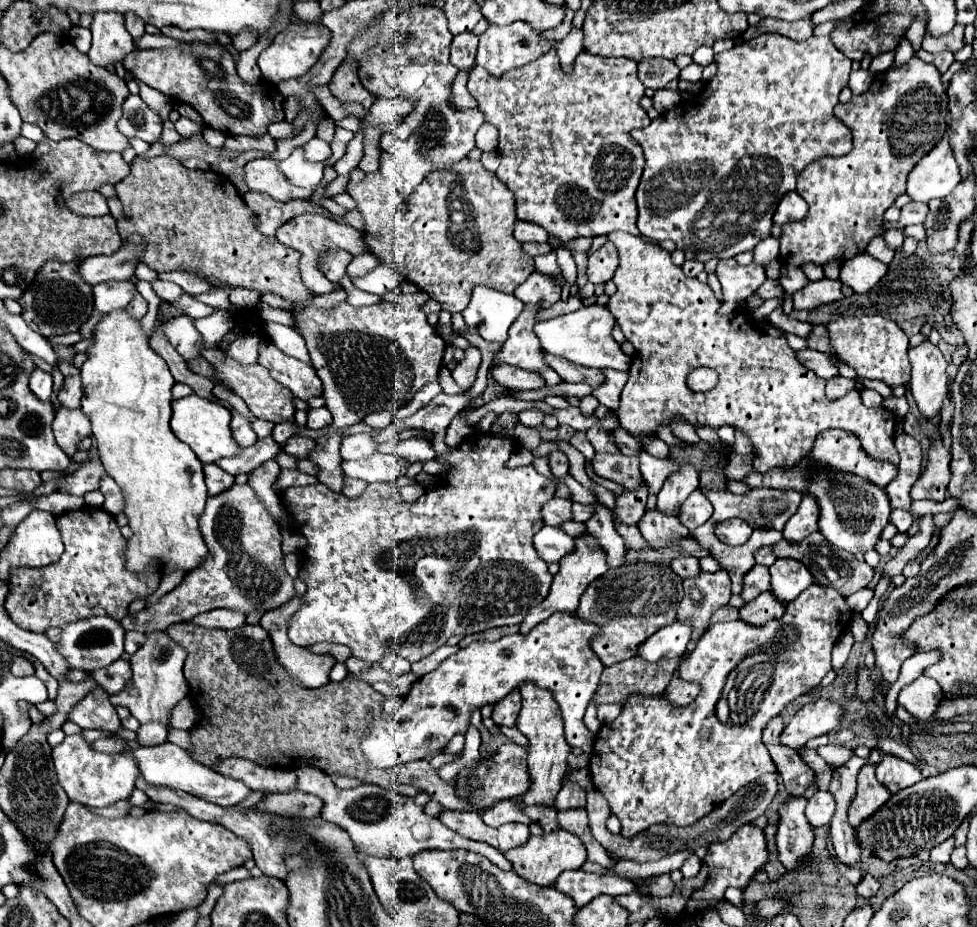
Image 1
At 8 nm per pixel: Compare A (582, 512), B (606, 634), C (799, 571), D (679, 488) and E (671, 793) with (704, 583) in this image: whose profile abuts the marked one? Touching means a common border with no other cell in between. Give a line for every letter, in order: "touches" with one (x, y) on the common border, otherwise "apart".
A: apart
B: touches (680, 598)
C: apart
D: apart
E: touches (703, 633)

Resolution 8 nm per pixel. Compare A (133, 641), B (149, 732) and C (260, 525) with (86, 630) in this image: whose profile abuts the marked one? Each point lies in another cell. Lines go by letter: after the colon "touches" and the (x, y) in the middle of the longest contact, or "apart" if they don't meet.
A: touches (124, 642)
B: apart
C: touches (123, 626)

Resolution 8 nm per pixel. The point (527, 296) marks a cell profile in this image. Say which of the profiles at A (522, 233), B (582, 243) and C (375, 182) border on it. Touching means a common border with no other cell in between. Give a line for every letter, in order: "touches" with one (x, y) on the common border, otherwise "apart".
A: apart
B: apart
C: touches (523, 281)

